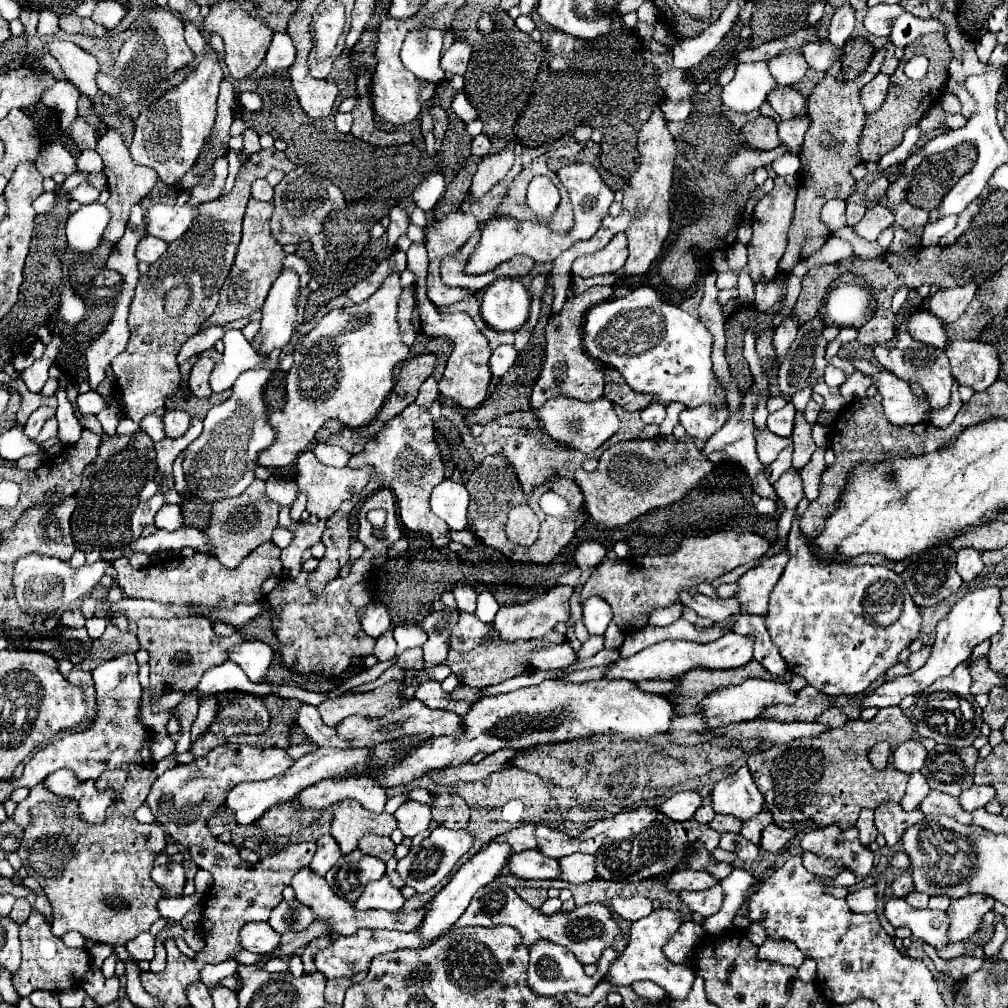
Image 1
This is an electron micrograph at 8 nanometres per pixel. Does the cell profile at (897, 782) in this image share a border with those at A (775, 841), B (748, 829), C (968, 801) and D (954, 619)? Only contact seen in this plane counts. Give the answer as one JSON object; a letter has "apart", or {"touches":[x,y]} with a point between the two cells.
{"A":{"touches":[791,826]},"B":{"touches":[771,814]},"C":"apart","D":{"touches":[888,706]}}

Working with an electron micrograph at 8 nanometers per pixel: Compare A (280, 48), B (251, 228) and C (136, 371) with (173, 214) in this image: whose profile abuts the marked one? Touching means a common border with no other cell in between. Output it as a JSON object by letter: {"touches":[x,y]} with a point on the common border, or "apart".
{"A":"apart","B":"apart","C":{"touches":[188,229]}}

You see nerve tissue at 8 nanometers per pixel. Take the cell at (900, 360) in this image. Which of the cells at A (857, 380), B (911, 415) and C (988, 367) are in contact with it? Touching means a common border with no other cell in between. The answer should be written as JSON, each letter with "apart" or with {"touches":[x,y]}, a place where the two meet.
{"A":"apart","B":{"touches":[894,374]},"C":{"touches":[950,364]}}

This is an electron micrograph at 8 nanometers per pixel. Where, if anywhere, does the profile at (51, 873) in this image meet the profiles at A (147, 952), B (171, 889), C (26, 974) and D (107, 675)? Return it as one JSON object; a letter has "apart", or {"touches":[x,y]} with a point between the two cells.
{"A":{"touches":[135,936]},"B":{"touches":[156,883]},"C":{"touches":[53,933]},"D":{"touches":[126,815]}}

